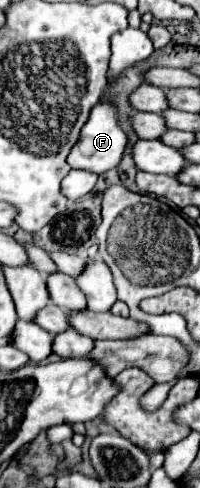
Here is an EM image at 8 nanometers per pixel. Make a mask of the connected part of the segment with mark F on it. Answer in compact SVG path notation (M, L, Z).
M106 97L100 99L98 105L94 105L86 125L82 127L82 133L80 133L80 139L78 143L70 149L66 161L72 169L84 169L84 171L90 171L90 173L96 173L96 175L102 175L106 171L110 171L112 167L116 167L120 163L120 157L126 149L126 133L118 127L118 121L116 121L116 109L110 105L110 101Z

